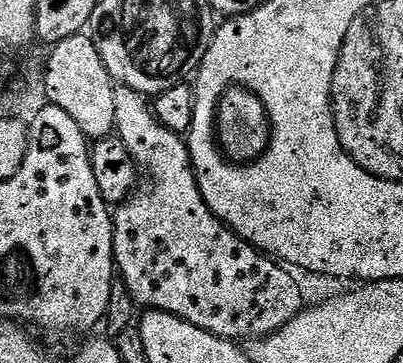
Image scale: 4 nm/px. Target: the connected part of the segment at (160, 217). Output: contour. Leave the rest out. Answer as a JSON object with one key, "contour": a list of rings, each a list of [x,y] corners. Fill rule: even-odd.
{"contour":[[[117,85],[114,89],[114,125],[115,134],[126,145],[142,176],[138,190],[119,204],[112,216],[112,256],[116,258],[119,278],[124,278],[133,301],[141,303],[144,309],[174,313],[174,317],[182,317],[182,321],[190,321],[190,325],[198,325],[198,329],[206,329],[206,333],[233,341],[263,339],[299,315],[306,300],[292,276],[295,274],[244,239],[239,239],[217,219],[198,189],[185,136],[166,129],[166,125],[158,121],[149,96]]]}

